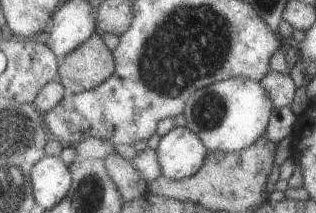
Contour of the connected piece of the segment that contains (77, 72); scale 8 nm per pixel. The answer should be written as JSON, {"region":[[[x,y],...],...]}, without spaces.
{"region":[[[101,33],[68,53],[60,64],[60,81],[68,93],[81,93],[99,87],[116,73],[116,59]]]}

